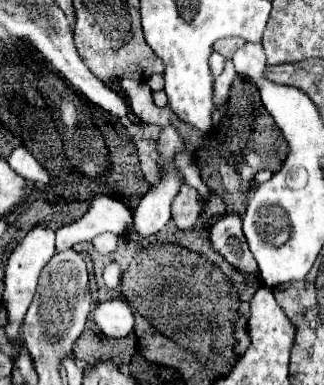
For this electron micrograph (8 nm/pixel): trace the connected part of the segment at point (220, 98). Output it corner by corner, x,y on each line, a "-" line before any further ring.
228,59
222,75
216,77
216,81
214,81
214,97
212,97
212,101
214,101
214,109
216,109
216,111
226,105
226,101
228,101
228,91
230,91
230,85
232,85
234,77
236,77
234,65
232,65
232,61

